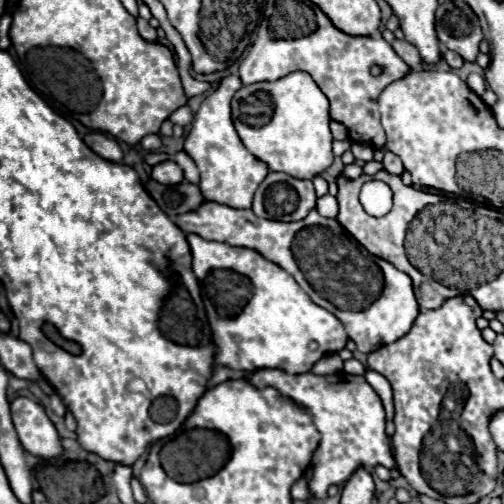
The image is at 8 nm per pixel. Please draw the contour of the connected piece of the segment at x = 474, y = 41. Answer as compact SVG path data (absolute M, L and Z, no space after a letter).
M444 1L436 9L436 33L444 47L460 53L466 61L476 59L478 45L484 39L474 11L452 1Z

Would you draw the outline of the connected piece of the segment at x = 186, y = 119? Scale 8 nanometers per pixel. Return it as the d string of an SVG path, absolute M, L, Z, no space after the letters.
M184 105L184 107L180 107L180 109L176 109L172 115L170 115L170 121L172 123L176 123L176 125L188 125L190 121L192 121L192 113L190 113L190 109L188 109L188 105Z

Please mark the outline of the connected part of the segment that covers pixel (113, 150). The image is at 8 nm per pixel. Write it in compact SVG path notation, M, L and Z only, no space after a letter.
M98 131L88 133L84 137L84 143L88 143L88 147L92 147L92 151L96 151L106 161L114 161L114 163L122 161L122 149L120 149L118 141L104 133L98 133Z

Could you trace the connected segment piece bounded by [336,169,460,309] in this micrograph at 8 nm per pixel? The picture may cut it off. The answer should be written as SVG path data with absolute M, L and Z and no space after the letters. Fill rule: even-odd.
M384 169L378 171L376 175L360 175L360 177L354 179L354 181L350 181L350 179L346 179L346 177L340 175L340 177L338 177L338 189L340 189L340 191L338 191L336 199L338 199L338 203L340 203L340 213L338 213L336 219L340 221L340 225L342 225L352 237L356 237L356 241L358 241L360 245L364 245L372 255L376 255L376 257L392 263L396 269L400 269L400 271L404 271L406 275L412 277L412 281L414 281L414 293L416 293L416 299L418 299L418 305L420 305L420 307L424 307L424 309L436 309L436 307L440 307L446 299L450 299L450 297L454 297L454 295L460 295L460 291L456 291L456 289L452 289L452 287L444 287L444 285L436 283L434 279L428 279L426 275L422 275L420 271L416 271L416 267L412 267L412 263L408 261L406 251L404 251L404 239L406 239L408 223L410 223L410 221L416 217L416 213L418 213L420 209L424 209L426 205L440 203L440 201L442 201L440 195L426 193L426 191L420 191L420 189L414 189L414 187L406 187L400 177L388 175L388 171L384 171ZM370 179L380 179L380 181L384 181L384 183L388 183L390 189L394 191L394 207L392 207L392 211L390 211L388 215L384 215L384 217L372 217L372 215L368 215L366 211L362 211L362 203L360 203L358 195L360 195L360 187L362 187L366 181L370 181ZM424 283L428 283L428 285L434 289L434 295L432 295L432 297L422 295L422 285L424 285Z

